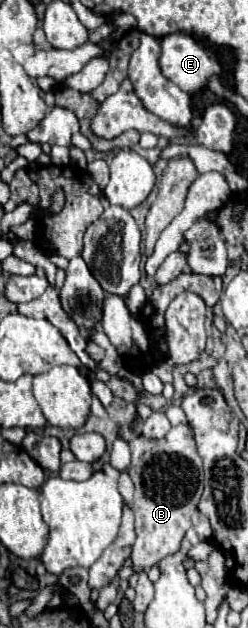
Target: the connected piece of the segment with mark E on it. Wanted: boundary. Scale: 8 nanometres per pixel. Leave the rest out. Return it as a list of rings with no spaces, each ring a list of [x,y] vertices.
[[[172,33],[172,35],[166,35],[162,39],[162,55],[160,55],[160,63],[162,63],[162,73],[178,83],[178,87],[182,87],[182,91],[186,91],[188,95],[196,95],[198,91],[206,89],[208,85],[208,79],[212,75],[220,75],[222,73],[222,65],[216,57],[216,53],[204,45],[200,39],[196,39],[194,35],[190,33]]]

